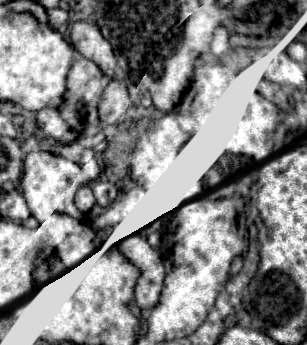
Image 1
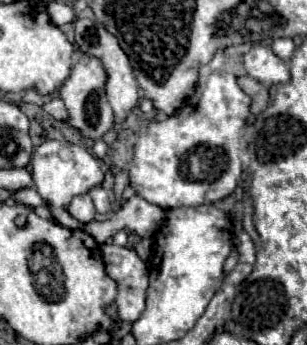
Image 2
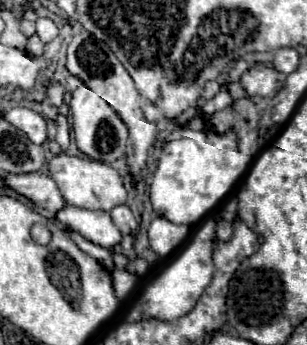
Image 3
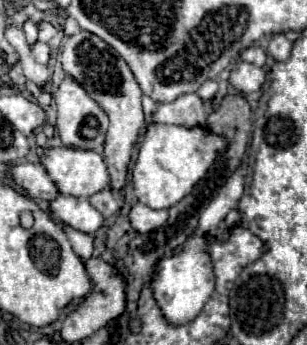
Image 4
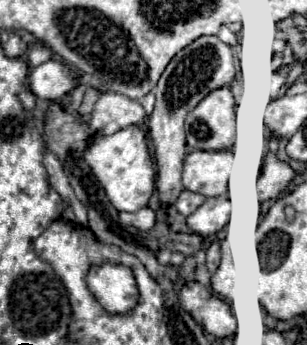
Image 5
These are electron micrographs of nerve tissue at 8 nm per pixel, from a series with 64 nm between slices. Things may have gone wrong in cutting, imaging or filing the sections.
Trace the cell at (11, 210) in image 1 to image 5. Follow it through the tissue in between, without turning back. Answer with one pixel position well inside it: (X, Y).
(217, 213)

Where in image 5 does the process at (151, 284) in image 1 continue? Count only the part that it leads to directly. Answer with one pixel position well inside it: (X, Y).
(208, 312)

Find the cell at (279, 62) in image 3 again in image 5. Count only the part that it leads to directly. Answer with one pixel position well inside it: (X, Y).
(14, 48)

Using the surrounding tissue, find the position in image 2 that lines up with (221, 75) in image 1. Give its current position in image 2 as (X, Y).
(220, 80)

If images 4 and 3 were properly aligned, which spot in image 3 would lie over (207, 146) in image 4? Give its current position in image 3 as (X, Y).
(226, 162)

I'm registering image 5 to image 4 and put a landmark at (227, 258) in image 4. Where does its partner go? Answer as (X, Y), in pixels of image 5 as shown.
(68, 258)

